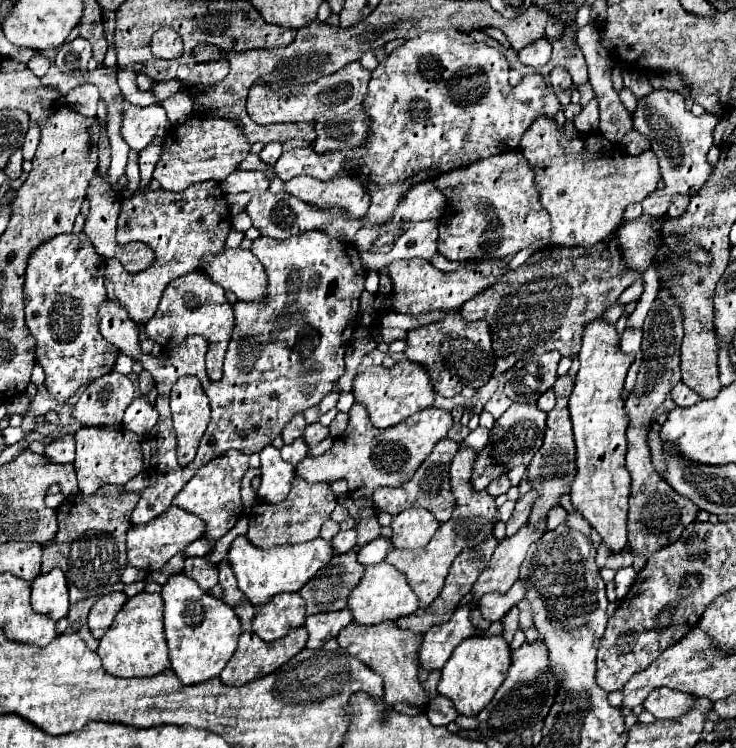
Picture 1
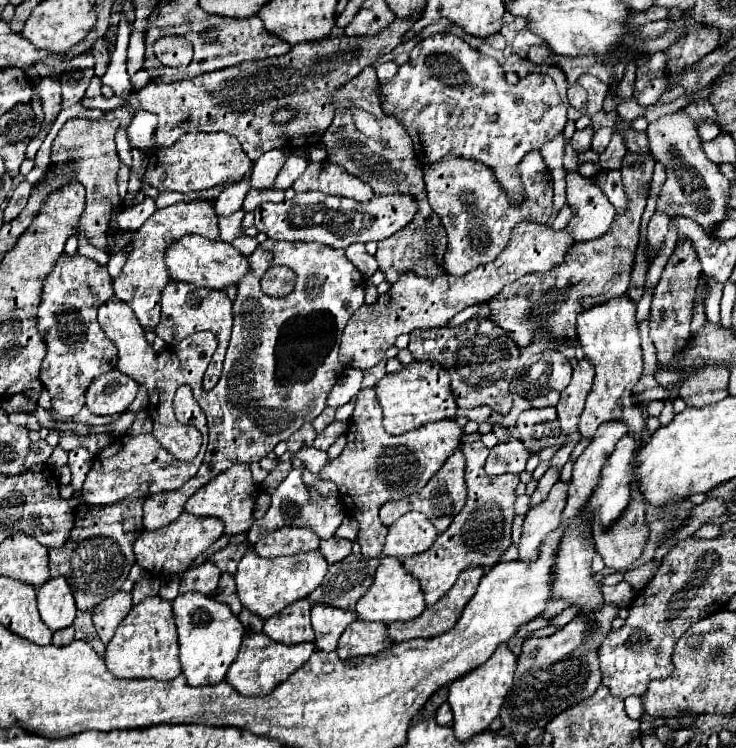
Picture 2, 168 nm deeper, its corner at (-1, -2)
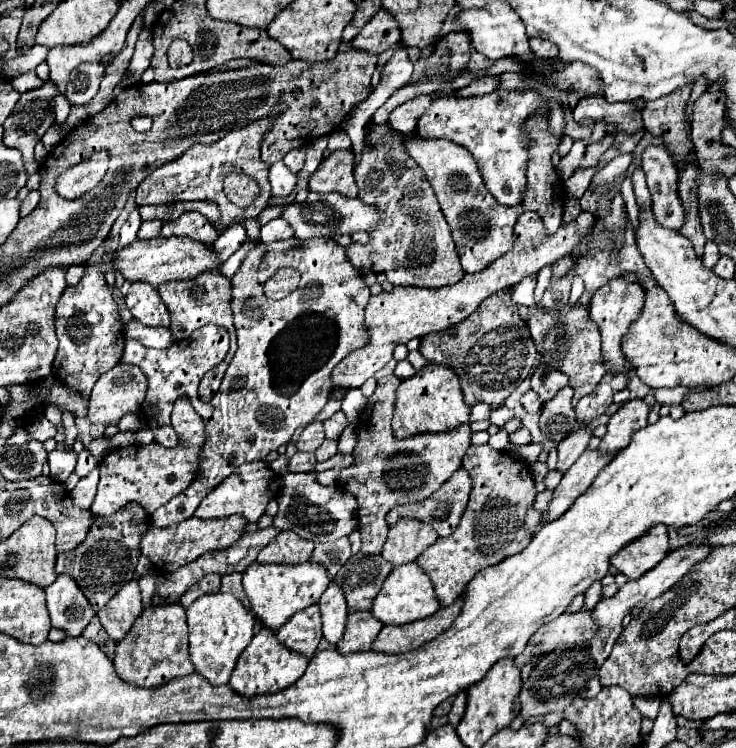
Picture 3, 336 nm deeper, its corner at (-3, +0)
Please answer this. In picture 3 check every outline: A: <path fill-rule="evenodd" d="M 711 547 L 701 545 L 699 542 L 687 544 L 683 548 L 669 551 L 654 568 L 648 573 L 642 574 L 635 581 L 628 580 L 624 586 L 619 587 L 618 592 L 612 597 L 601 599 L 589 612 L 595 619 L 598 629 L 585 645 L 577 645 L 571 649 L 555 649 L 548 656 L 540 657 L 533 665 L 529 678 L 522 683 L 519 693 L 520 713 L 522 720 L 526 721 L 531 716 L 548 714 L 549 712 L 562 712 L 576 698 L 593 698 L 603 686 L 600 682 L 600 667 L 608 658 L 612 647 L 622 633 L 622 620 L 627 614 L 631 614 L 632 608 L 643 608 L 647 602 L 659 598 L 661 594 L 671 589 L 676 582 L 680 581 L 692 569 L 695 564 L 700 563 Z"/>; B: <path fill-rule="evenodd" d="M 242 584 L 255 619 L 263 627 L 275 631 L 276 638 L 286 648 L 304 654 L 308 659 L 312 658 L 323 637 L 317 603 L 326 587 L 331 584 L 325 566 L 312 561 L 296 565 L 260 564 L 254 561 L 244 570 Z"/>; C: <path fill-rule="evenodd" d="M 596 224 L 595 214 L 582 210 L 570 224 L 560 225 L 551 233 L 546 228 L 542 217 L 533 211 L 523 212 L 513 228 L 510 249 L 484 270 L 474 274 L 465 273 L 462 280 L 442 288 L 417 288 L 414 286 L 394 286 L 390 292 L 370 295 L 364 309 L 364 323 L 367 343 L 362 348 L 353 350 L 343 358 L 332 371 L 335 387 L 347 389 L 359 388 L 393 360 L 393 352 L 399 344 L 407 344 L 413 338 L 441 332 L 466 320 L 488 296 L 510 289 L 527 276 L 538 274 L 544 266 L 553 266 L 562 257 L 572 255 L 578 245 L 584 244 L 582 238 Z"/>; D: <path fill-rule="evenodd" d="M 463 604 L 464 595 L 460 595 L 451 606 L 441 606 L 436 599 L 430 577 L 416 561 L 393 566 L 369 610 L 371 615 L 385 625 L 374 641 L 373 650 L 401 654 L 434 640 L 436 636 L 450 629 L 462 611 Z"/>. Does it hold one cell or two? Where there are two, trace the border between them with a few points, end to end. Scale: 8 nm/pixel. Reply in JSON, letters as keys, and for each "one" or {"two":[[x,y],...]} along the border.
{"A":"one","B":{"two":[[316,604],[311,603],[304,609],[294,613],[274,630]]},"C":"one","D":{"two":[[441,607],[433,613],[413,621],[385,625]]}}

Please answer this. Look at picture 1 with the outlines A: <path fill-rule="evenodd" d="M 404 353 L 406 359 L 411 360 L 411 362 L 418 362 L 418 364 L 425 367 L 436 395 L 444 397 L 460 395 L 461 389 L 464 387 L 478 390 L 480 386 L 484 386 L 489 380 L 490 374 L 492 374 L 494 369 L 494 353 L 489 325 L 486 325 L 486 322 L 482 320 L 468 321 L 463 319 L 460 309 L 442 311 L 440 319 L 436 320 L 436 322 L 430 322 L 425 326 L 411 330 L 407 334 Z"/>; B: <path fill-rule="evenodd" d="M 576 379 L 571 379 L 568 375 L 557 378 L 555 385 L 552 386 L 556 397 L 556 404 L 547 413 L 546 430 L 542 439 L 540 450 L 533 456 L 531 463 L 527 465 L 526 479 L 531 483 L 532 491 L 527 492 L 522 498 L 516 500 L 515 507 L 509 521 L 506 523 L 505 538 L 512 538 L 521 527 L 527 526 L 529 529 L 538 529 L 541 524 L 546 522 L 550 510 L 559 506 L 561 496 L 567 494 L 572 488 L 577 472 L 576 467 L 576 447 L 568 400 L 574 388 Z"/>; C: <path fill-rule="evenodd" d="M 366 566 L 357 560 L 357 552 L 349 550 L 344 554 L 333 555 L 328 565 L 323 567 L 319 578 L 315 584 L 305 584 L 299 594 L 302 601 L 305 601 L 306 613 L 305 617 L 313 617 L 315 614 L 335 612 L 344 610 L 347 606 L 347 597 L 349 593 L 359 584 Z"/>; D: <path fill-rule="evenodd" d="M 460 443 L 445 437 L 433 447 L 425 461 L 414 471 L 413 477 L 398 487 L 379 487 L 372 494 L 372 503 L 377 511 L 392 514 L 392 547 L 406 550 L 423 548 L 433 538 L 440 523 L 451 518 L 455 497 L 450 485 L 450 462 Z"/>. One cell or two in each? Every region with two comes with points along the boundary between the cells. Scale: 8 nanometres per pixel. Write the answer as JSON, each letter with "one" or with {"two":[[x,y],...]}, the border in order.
{"A":"one","B":{"two":[[532,491],[537,496],[533,500],[528,513],[526,525]]},"C":"one","D":{"two":[[394,517],[404,509],[420,506],[428,509],[440,522]]}}

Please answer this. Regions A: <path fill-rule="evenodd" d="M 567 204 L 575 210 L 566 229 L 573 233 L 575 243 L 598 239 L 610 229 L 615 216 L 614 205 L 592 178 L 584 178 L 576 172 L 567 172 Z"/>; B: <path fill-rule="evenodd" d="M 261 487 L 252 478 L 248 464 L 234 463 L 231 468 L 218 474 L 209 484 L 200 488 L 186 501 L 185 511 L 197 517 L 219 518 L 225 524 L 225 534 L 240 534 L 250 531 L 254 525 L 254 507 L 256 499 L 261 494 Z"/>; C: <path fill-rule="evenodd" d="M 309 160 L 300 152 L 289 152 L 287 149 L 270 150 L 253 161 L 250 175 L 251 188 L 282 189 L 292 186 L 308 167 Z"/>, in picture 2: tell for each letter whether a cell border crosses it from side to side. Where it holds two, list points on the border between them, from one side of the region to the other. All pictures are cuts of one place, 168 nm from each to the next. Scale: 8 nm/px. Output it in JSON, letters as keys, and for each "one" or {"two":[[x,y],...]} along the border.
{"A":"one","B":"one","C":{"two":[[290,152],[276,176],[274,188]]}}

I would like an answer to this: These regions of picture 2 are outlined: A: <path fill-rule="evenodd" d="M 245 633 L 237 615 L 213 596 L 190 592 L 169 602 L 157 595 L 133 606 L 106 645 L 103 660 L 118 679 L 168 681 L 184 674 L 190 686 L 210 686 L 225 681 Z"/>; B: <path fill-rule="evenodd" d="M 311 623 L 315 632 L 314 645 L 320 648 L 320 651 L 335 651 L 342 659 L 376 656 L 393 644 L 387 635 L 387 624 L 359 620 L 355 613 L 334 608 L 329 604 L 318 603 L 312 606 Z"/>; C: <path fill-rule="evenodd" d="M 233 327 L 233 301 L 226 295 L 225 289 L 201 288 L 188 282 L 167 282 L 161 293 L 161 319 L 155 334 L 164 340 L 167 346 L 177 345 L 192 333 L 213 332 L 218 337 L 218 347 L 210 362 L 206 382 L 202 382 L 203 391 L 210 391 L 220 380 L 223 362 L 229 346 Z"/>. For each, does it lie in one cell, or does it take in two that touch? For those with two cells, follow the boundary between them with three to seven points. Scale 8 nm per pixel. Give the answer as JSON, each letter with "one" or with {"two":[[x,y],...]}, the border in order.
{"A":{"two":[[171,602],[178,640],[181,673]]},"B":{"two":[[356,619],[343,630],[335,650]]},"C":"one"}

